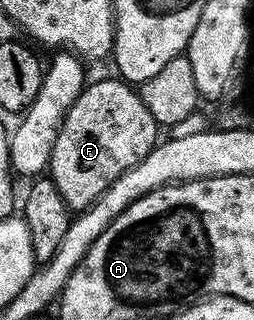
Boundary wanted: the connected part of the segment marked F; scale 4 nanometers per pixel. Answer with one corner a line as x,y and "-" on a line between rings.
120,79
97,80
94,84
84,85
79,98
65,112
65,120
57,132
55,146
51,150
51,158
47,174
59,186
59,194
63,194
63,202
67,202
70,213
76,214
89,208
102,194
127,170
131,170
159,143
159,125
151,118
151,110
143,106
141,93
134,85

